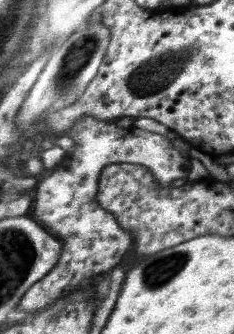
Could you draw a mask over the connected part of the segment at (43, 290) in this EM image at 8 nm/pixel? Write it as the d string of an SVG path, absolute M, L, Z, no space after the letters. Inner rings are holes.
M83 116L68 131L68 136L75 142L74 152L66 153L60 165L51 169L52 175L37 184L36 202L31 211L35 222L56 232L62 242L62 254L54 268L22 296L20 308L26 316L48 308L78 288L82 281L110 272L120 264L124 252L133 243L134 236L118 225L114 214L97 203L98 181L104 168L114 163L138 163L154 175L161 187L169 186L177 178L187 177L190 172L189 158L176 150L170 139L158 133L134 126L118 127L116 120L98 120L93 116Z

